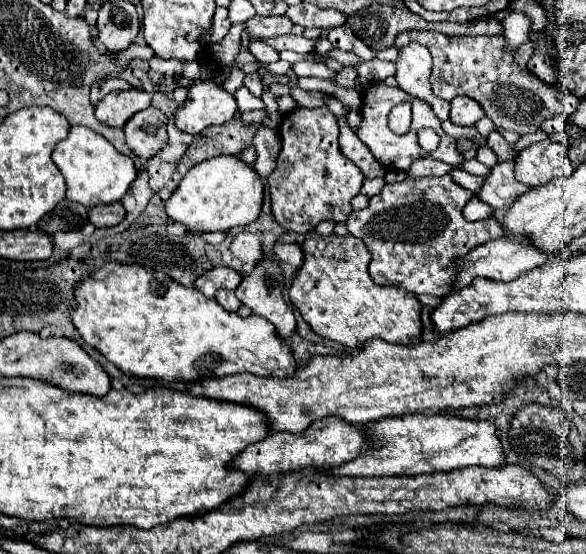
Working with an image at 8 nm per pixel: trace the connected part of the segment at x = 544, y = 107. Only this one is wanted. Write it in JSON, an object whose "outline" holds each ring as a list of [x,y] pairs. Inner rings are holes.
{"outline":[[[408,30],[396,36],[396,46],[398,44],[410,44],[410,42],[420,42],[428,46],[434,64],[432,64],[432,90],[438,98],[442,100],[452,100],[454,96],[470,96],[474,98],[486,112],[486,116],[500,128],[500,130],[514,130],[518,134],[532,134],[538,132],[542,122],[554,116],[552,108],[558,108],[556,100],[556,88],[544,84],[538,80],[530,70],[520,68],[514,64],[514,58],[510,52],[504,52],[506,40],[504,36],[444,36],[440,32],[426,32],[426,30]]]}

